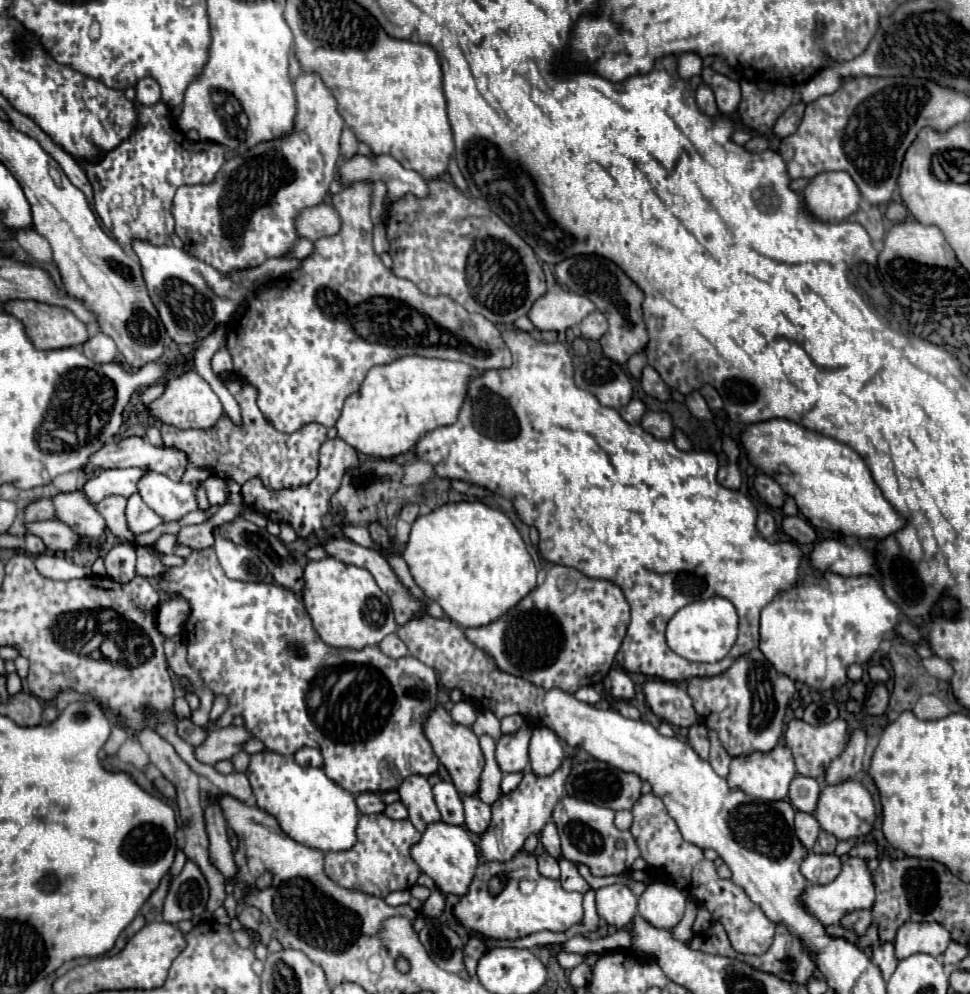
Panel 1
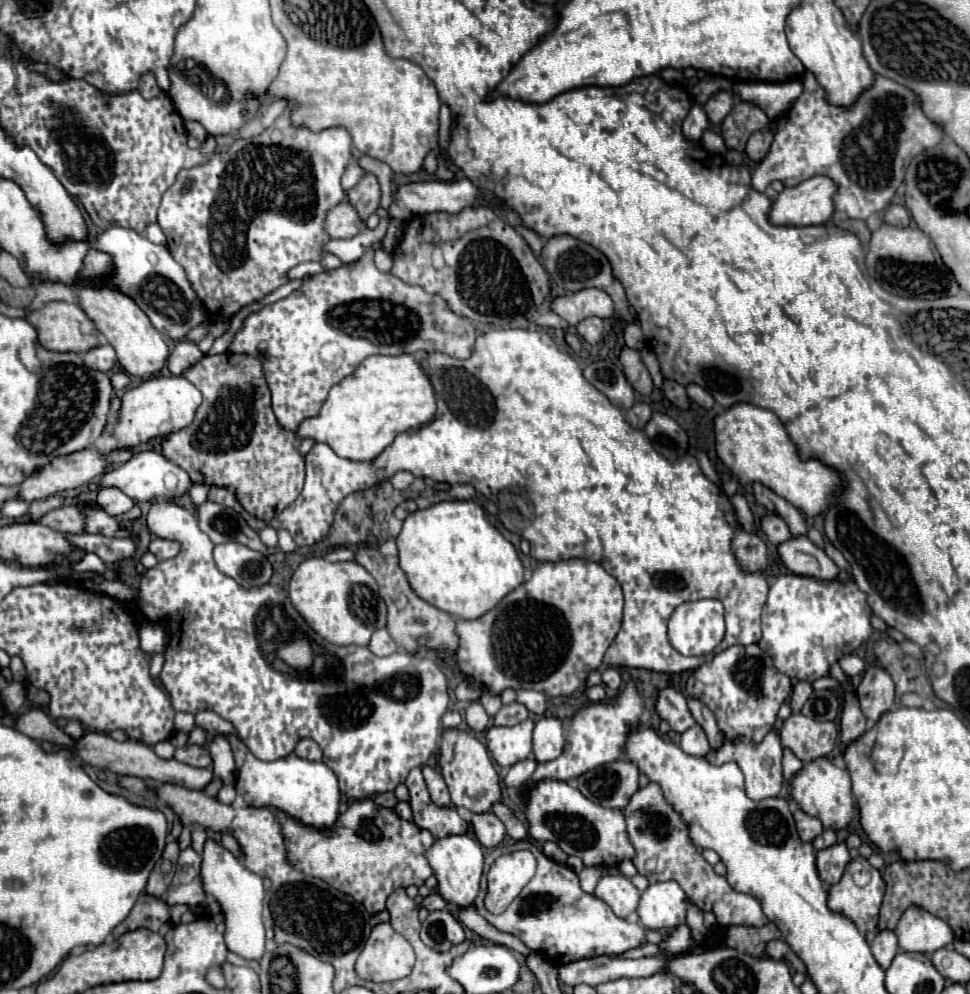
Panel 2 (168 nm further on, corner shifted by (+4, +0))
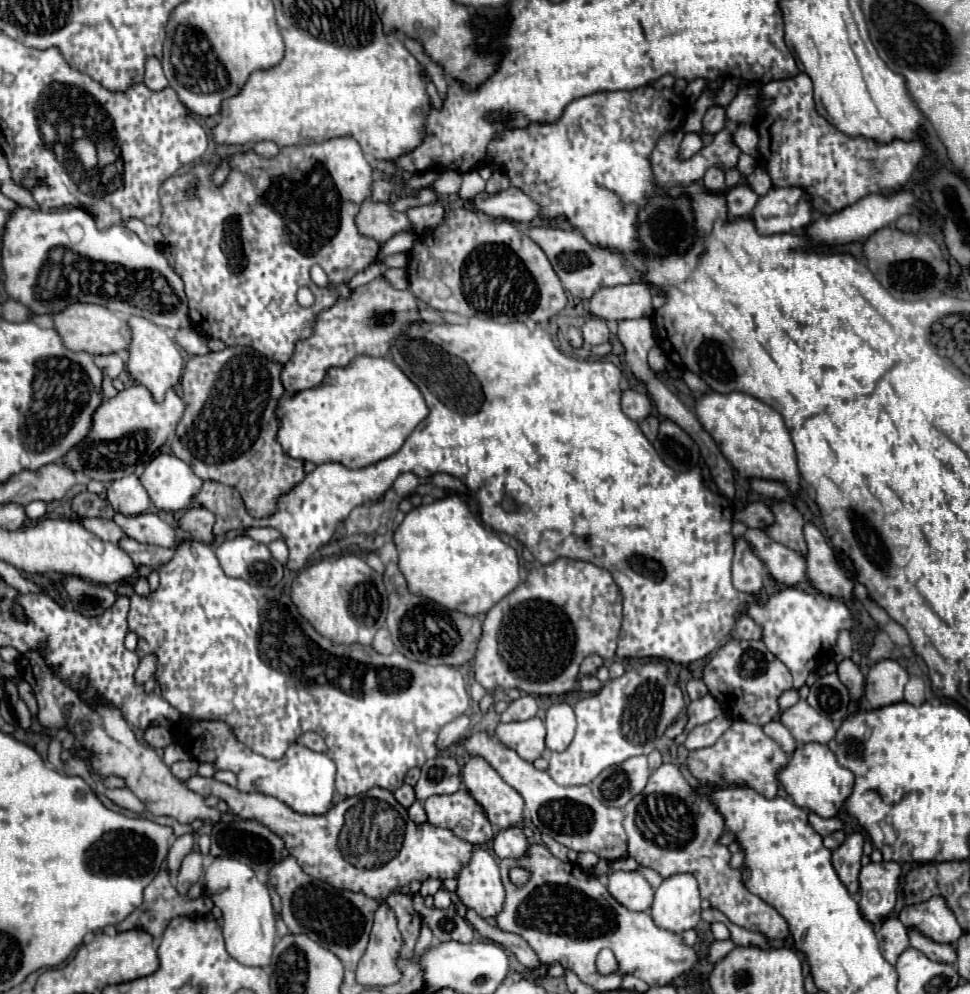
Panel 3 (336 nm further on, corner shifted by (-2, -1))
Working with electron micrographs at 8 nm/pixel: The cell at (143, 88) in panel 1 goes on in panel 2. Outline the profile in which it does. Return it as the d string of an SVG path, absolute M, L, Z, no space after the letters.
M146 72L146 74L140 78L138 92L140 92L146 100L150 100L150 98L154 98L154 96L158 96L158 94L162 92L162 90L160 90L160 86L156 84L156 78L154 78L154 74L152 74L152 72Z

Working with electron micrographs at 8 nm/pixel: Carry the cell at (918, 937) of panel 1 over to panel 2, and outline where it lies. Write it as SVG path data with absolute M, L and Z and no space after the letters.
M908 908L904 916L900 918L896 926L896 936L898 936L898 946L904 952L924 952L932 954L948 944L952 944L954 934L952 928L926 912L924 908Z

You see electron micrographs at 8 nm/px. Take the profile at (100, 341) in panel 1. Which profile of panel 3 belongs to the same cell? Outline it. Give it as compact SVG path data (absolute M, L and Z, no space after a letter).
M110 353L110 355L98 355L94 357L94 363L96 367L102 369L102 373L110 379L118 377L122 371L124 371L124 361L122 361L122 355L118 353Z

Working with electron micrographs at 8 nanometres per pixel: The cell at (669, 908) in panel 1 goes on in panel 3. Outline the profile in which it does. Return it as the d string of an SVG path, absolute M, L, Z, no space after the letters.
M674 875L662 881L654 893L650 915L660 929L682 933L700 921L700 893L692 875Z

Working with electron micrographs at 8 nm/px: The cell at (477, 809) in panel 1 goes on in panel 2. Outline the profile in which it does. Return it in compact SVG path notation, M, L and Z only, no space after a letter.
M492 812L474 814L472 828L474 828L474 834L480 840L480 844L486 846L486 848L498 846L504 840L504 836L506 836L506 826Z

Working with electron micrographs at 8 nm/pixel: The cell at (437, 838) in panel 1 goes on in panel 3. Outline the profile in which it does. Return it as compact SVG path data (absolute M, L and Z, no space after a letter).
M474 845L470 861L458 873L458 899L480 917L494 917L504 903L504 887L494 857L480 845Z

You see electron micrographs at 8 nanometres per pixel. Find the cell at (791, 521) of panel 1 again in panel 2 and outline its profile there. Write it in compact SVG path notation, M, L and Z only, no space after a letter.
M766 514L760 520L760 528L762 528L762 532L768 536L768 540L772 544L780 544L780 542L786 542L786 540L792 538L786 522L780 516L776 516L776 514Z

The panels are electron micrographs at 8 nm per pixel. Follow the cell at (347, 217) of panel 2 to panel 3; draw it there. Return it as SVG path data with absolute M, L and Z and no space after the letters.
M366 199L356 215L356 227L362 237L370 237L378 243L384 243L394 233L410 229L412 225L404 217L404 213L390 209L386 203L372 203L370 199Z

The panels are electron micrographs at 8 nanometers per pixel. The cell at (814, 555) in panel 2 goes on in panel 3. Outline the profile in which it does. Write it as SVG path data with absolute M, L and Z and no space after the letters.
M748 527L744 537L752 543L754 553L762 559L776 581L796 585L806 579L806 557L802 553L776 543L764 529Z

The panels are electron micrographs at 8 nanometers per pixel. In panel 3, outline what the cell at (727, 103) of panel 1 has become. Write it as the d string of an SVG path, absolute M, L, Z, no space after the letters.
M712 105L704 115L704 131L718 133L726 125L726 109L722 105Z

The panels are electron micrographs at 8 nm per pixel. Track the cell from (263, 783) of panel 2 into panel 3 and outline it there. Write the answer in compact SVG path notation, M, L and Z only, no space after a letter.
M186 719L178 725L178 741L186 747L186 751L198 761L212 761L216 769L230 769L238 777L240 791L258 791L264 795L272 795L292 807L298 813L308 815L324 815L332 807L334 797L334 777L336 765L322 753L314 753L300 743L294 743L286 755L278 761L256 755L246 749L232 729L222 721L192 721Z

